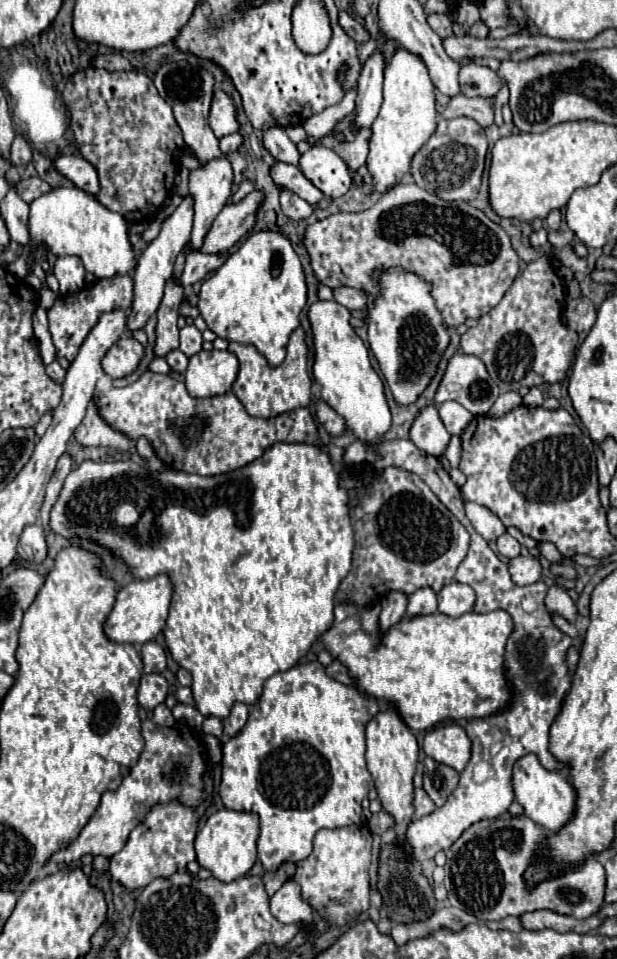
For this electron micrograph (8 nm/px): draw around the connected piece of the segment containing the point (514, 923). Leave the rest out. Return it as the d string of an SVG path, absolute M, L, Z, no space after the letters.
M507 916L507 918L503 918L503 920L497 920L497 922L485 922L491 930L511 930L511 932L521 932L523 930L523 926L521 926L521 922L519 922L519 918L515 918L515 916Z

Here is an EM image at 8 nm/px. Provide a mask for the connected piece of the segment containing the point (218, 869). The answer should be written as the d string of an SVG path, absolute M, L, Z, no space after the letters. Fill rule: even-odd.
M217 810L207 818L195 836L197 862L201 868L207 868L213 878L221 882L233 882L245 876L257 860L257 838L259 838L259 818L253 812L237 810Z

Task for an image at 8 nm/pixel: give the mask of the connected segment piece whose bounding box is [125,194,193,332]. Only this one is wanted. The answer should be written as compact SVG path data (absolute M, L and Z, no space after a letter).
M189 194L189 196L183 198L183 202L177 206L177 210L163 222L159 236L139 256L139 262L137 262L137 268L135 268L135 276L133 276L133 280L135 280L135 298L133 298L131 312L127 316L127 324L125 324L127 332L135 332L135 330L145 328L149 316L153 316L157 312L157 308L161 304L161 298L163 298L165 282L173 276L175 258L181 252L181 248L189 242L191 226L193 226L193 198Z

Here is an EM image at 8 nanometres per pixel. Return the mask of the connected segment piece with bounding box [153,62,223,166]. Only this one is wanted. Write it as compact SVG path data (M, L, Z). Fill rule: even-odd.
M173 62L173 64L165 64L157 70L157 74L153 76L155 80L155 88L159 90L159 94L169 102L169 106L175 112L175 120L179 124L179 128L183 130L183 138L185 144L193 150L195 158L199 160L201 166L205 166L209 160L221 158L221 150L219 150L219 140L215 138L213 130L209 128L207 116L209 116L209 106L211 106L211 98L213 98L213 76L197 66L191 66L187 62Z

